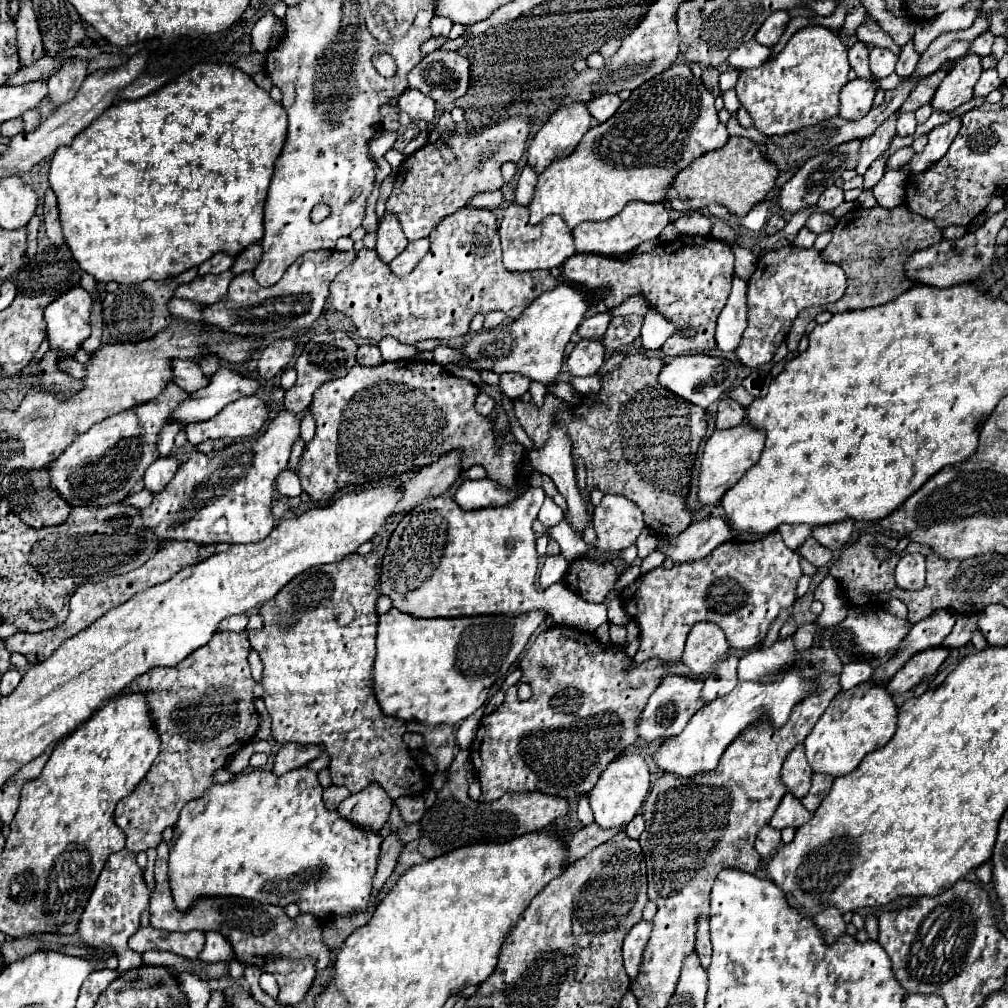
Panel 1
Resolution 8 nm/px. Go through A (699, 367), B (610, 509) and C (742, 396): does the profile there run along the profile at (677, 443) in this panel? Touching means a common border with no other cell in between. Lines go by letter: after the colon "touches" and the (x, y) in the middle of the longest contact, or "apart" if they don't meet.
A: touches (673, 393)
B: touches (630, 501)
C: apart

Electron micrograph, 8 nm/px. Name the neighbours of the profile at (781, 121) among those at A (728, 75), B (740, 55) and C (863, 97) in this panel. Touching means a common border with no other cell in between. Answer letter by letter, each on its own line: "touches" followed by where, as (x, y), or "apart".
A: touches (736, 80)
B: touches (755, 66)
C: touches (839, 97)

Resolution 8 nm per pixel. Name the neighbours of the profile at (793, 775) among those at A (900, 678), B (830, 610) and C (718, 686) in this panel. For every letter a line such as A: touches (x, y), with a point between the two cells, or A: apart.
A: apart
B: apart
C: apart

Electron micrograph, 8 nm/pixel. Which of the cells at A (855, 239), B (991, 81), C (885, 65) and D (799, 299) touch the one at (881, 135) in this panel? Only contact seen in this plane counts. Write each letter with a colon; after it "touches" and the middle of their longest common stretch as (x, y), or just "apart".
A: apart
B: apart
C: apart
D: apart

